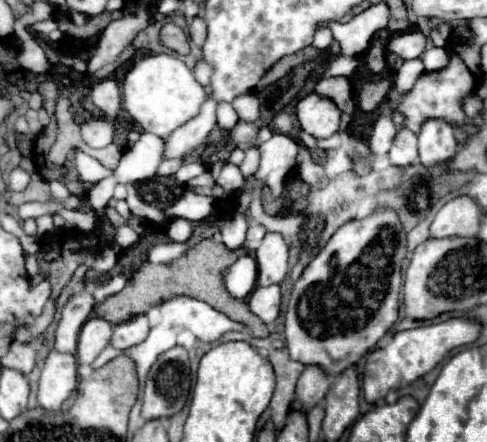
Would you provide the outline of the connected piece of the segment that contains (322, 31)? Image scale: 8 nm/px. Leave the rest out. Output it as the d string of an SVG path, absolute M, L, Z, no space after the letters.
M319 28L317 30L317 34L315 34L315 38L313 38L313 48L317 48L317 50L325 50L329 44L333 42L333 38L331 38L331 30L327 30L327 28Z

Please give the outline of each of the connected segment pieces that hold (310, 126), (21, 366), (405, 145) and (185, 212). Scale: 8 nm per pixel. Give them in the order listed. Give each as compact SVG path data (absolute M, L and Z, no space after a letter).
M309 94L297 104L297 118L305 132L309 132L317 140L323 140L339 130L341 112L329 98Z
M13 340L9 352L1 358L1 364L3 364L3 368L13 368L13 370L29 376L35 366L35 350L31 344L19 344L17 340Z
M399 128L393 146L389 150L389 160L395 166L413 166L419 162L419 154L417 154L417 136L407 130L407 128Z
M185 192L173 206L165 210L173 218L185 218L191 222L203 222L213 212L213 198L195 192Z

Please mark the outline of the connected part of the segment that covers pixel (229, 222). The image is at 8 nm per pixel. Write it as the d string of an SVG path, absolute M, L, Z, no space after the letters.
M235 214L225 220L225 224L221 228L221 242L229 250L237 250L243 246L245 234L247 234L247 220L243 214Z

